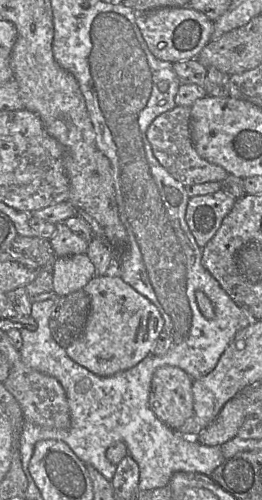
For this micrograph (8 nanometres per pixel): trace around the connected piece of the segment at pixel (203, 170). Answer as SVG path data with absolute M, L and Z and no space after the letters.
M176 106L154 119L147 130L147 138L153 154L159 163L184 186L212 181L222 182L229 175L228 172L223 167L203 159L194 147L191 135L191 109L190 106Z

